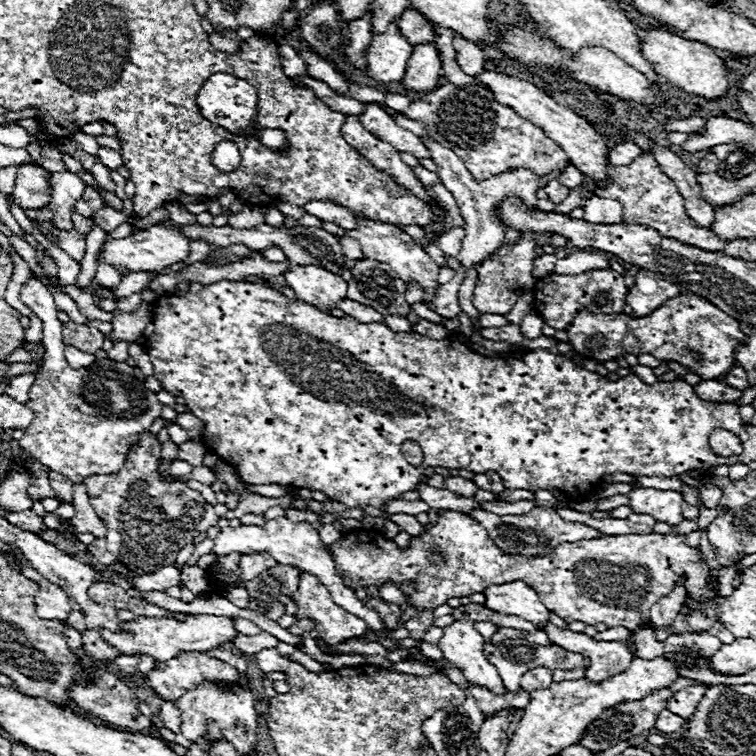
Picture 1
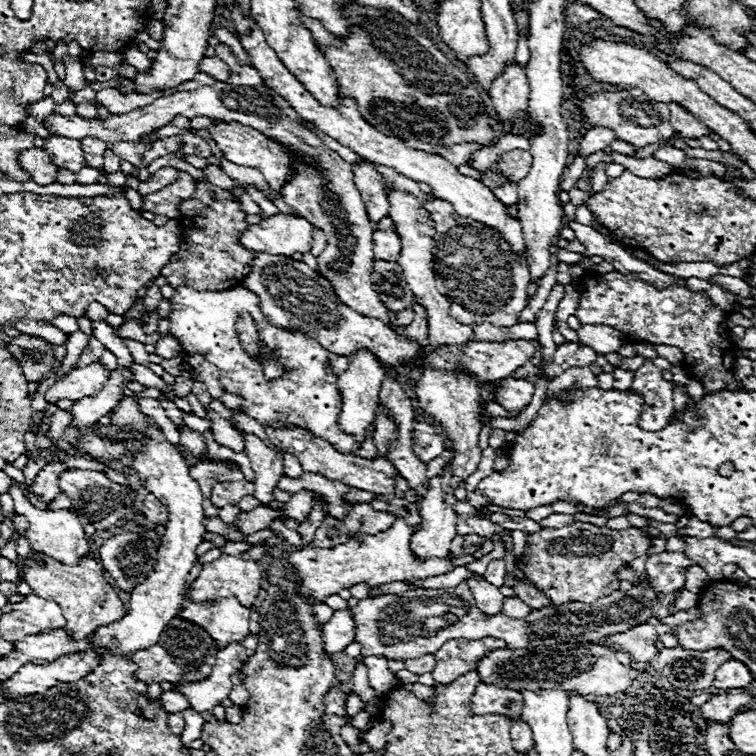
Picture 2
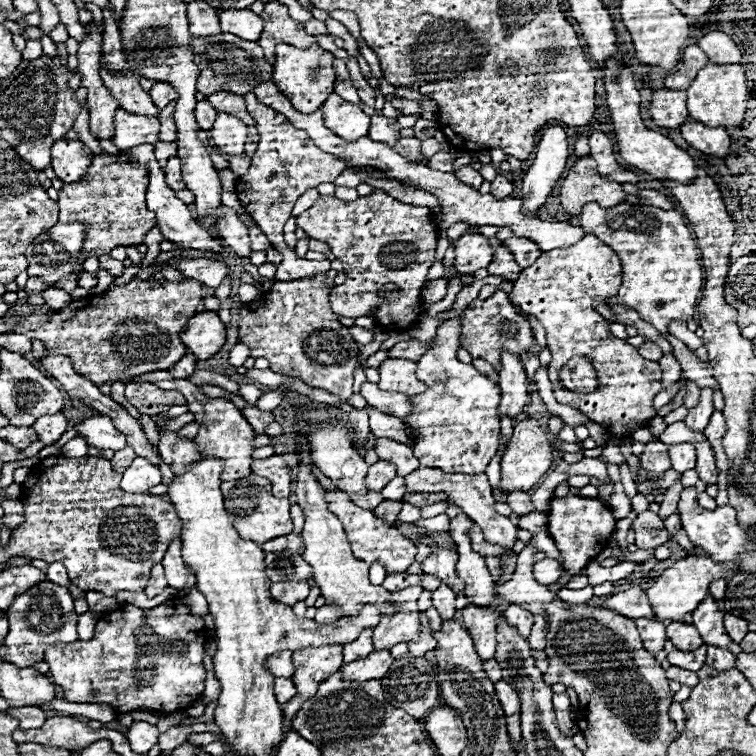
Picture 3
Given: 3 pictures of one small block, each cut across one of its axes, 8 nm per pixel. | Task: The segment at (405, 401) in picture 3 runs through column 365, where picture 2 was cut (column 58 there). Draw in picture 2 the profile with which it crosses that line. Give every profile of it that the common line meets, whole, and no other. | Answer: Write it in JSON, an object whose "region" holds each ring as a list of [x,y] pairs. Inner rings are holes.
{"region":[[[92,362],[84,368],[72,370],[62,382],[54,384],[46,392],[46,402],[54,404],[54,400],[58,400],[58,398],[68,398],[68,400],[76,402],[84,396],[98,392],[98,388],[102,388],[106,384],[106,380],[108,380],[108,370],[100,362]]]}

